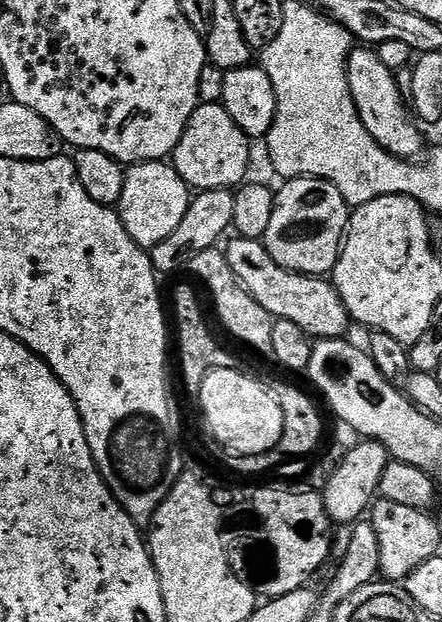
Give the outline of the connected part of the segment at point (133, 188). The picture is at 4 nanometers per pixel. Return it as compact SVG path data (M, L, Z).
M163 160L137 162L125 173L125 192L121 192L117 213L131 239L139 246L150 248L161 244L181 224L192 197L192 187L175 171L174 165Z

